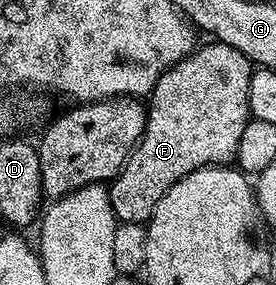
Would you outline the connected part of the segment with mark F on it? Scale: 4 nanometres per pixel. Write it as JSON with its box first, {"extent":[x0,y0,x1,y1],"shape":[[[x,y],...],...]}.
{"extent":[107,41,254,226],"shape":[[[221,41],[207,44],[193,49],[190,56],[183,57],[177,65],[166,70],[152,88],[140,143],[120,168],[120,174],[107,186],[110,207],[114,207],[117,222],[143,226],[151,219],[158,199],[162,199],[164,192],[178,183],[178,179],[210,165],[231,166],[235,162],[238,139],[242,139],[242,131],[246,131],[246,123],[250,120],[248,96],[254,66],[242,51],[234,51],[234,47],[223,45]]]}

